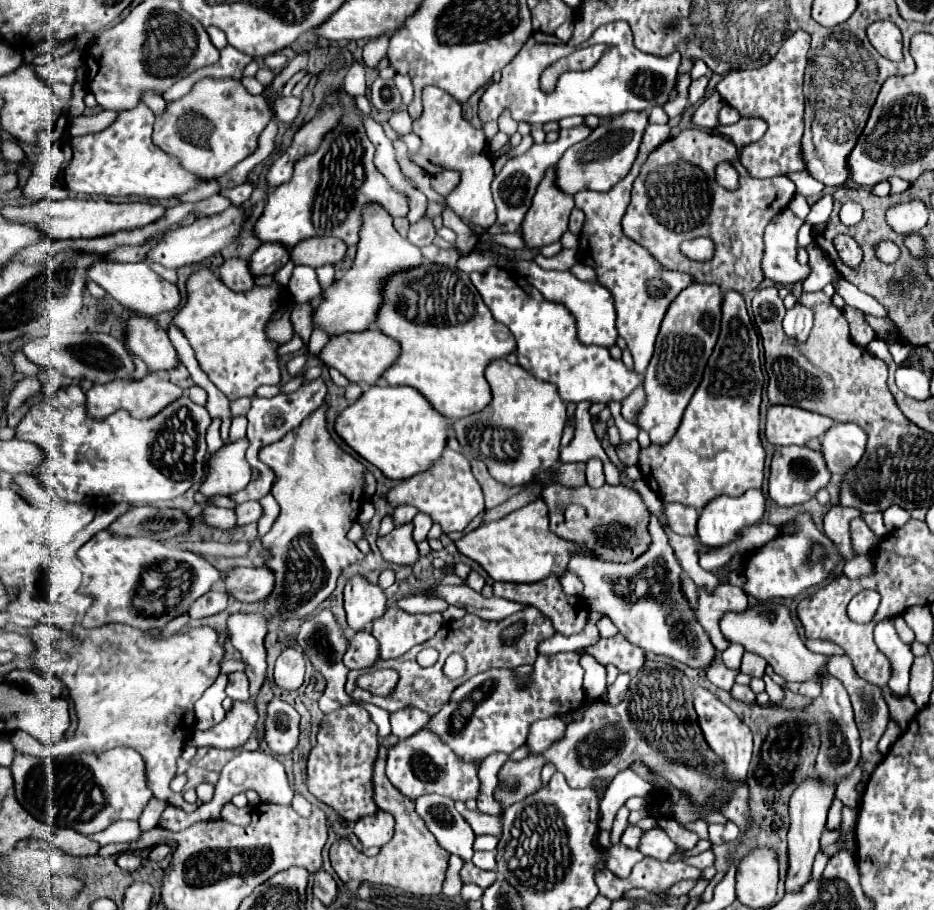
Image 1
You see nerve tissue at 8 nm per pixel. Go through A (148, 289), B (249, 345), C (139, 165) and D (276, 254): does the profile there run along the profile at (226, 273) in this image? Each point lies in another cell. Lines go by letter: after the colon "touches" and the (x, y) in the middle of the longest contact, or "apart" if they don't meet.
A: apart
B: touches (229, 286)
C: apart
D: touches (250, 268)

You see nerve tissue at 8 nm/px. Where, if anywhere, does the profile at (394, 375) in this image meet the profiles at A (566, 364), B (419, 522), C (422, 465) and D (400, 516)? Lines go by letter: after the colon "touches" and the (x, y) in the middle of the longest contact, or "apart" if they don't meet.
A: touches (492, 312)
B: apart
C: touches (423, 396)
D: apart

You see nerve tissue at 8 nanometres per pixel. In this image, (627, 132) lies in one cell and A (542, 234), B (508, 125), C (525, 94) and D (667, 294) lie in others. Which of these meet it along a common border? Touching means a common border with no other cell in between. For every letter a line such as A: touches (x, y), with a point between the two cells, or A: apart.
A: touches (558, 184)
B: apart
C: touches (625, 112)
D: touches (624, 176)

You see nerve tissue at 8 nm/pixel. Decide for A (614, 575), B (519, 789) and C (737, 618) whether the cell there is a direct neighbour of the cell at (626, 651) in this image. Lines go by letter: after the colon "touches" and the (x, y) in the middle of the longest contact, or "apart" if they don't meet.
A: touches (634, 644)
B: touches (641, 667)
C: apart

